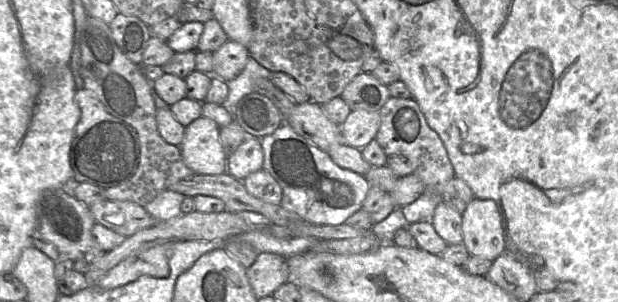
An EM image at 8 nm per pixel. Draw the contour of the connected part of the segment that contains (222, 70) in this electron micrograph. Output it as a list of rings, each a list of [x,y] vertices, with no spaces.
[[[228,40],[213,53],[213,76],[228,82],[236,78],[245,68],[249,58],[247,48]]]

